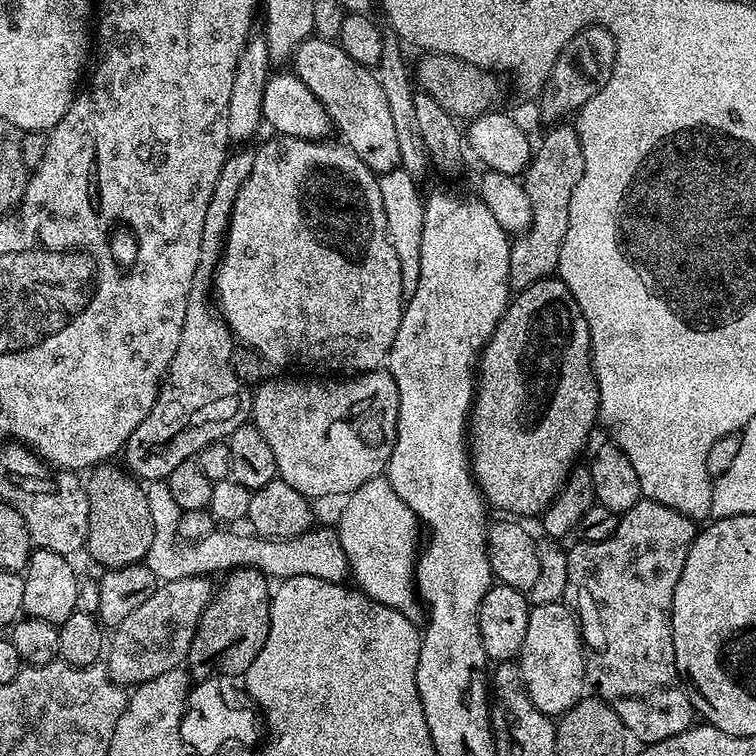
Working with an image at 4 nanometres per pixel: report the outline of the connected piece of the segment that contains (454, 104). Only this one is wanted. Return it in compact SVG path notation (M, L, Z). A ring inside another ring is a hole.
M443 54L421 55L420 65L415 65L414 80L419 91L430 94L434 102L446 110L446 114L456 117L460 122L471 122L484 113L490 113L497 107L500 100L500 84L495 75L474 66L456 56Z

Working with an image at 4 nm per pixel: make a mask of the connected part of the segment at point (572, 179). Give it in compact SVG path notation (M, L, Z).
M556 122L535 145L532 160L522 173L526 195L530 197L532 221L523 234L511 241L509 285L513 289L529 288L534 282L549 279L560 267L562 238L570 222L570 198L584 173L582 142L575 127L568 122Z

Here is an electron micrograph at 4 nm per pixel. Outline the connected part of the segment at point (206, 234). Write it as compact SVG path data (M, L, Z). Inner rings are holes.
M248 146L241 148L244 148L241 152L233 151L224 161L222 174L218 174L218 182L214 182L214 194L210 194L210 206L206 206L198 270L194 270L178 350L174 350L174 358L161 379L160 393L150 414L146 414L138 430L134 430L124 444L123 467L141 482L167 481L169 474L182 466L182 462L199 457L206 446L227 441L234 430L246 423L252 410L250 388L235 376L232 331L214 311L210 299L234 202L238 202L238 190L246 186L246 178L250 178L250 170L254 170L255 151L251 147L248 149Z

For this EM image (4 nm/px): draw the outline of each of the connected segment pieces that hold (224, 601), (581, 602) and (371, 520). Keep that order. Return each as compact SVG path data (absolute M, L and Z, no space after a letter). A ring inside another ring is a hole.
M234 568L223 580L224 585L215 589L212 601L201 614L186 661L187 671L196 682L243 677L266 642L272 605L269 577L257 568Z
M641 498L628 512L623 513L617 519L614 534L602 542L576 542L573 548L567 549L568 554L568 577L566 578L566 590L564 600L569 608L576 613L576 619L580 625L580 638L586 649L584 671L587 683L591 691L604 700L622 718L625 729L636 740L641 740L641 745L657 744L671 736L682 734L687 728L693 727L694 709L692 700L688 696L688 689L680 679L680 671L676 668L674 658L674 642L672 641L672 603L674 602L674 590L678 586L678 578L682 578L682 566L686 566L686 554L690 554L690 546L694 542L697 525L688 516L684 516L678 510L670 506L662 506L662 502L654 502L647 498Z
M384 474L370 478L370 482L362 482L358 490L348 493L343 504L338 531L355 587L375 601L415 619L420 611L414 589L416 558L422 544L420 521L410 506L394 494L394 486L390 486Z

